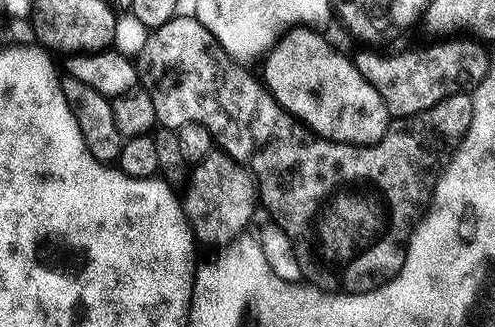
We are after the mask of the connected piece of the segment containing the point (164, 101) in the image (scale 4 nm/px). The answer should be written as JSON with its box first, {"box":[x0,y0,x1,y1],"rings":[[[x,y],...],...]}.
{"box":[134,16,473,294],"rings":[[[194,16],[183,17],[173,17],[165,24],[158,26],[156,30],[150,31],[146,35],[148,38],[144,40],[143,47],[139,50],[139,58],[134,59],[135,68],[139,71],[142,89],[147,91],[149,100],[153,100],[153,109],[157,112],[158,125],[178,132],[184,122],[201,124],[205,128],[209,128],[214,145],[218,149],[226,151],[231,158],[238,159],[239,162],[250,168],[257,179],[257,198],[262,209],[264,206],[271,213],[270,221],[279,226],[289,236],[289,240],[297,252],[297,264],[301,264],[303,278],[310,285],[328,292],[360,294],[366,290],[377,289],[381,284],[389,281],[397,272],[401,272],[407,255],[407,242],[410,240],[412,232],[415,231],[415,226],[419,223],[420,218],[426,214],[428,206],[431,205],[432,197],[439,185],[439,175],[444,173],[447,161],[450,160],[456,150],[462,147],[463,138],[470,131],[471,121],[473,120],[471,94],[467,92],[454,94],[437,104],[433,104],[433,108],[425,108],[425,112],[417,112],[408,118],[392,121],[387,127],[385,136],[371,146],[354,146],[348,142],[334,142],[328,138],[319,137],[302,122],[292,118],[284,106],[267,90],[262,81],[256,75],[254,78],[247,71],[250,69],[244,63],[235,61],[229,56],[229,52],[225,52],[225,48],[221,48],[221,44],[213,36],[213,32],[209,32],[209,28],[205,28],[205,24],[201,24]]]}

